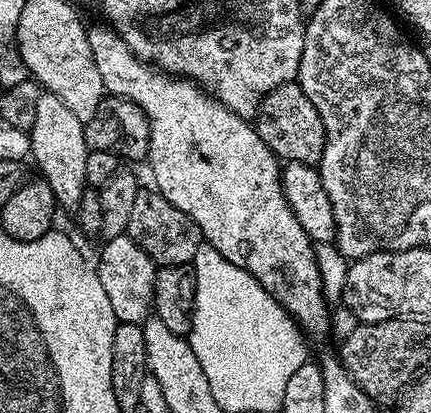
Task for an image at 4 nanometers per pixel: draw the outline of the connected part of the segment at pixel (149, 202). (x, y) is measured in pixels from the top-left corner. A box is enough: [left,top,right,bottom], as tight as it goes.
[125,189,204,267]

